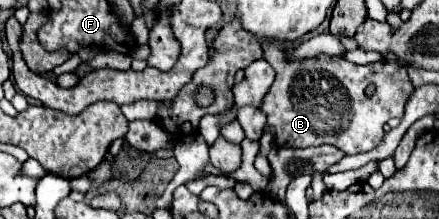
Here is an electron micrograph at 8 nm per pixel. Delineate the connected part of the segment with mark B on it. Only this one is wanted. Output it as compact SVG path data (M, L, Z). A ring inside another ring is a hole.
M263 43L263 55L277 71L277 77L263 97L261 111L267 117L267 131L271 131L277 147L311 147L311 145L335 145L347 155L375 149L383 141L383 125L403 115L413 85L407 71L391 61L377 61L367 65L355 65L345 59L319 55L305 61L287 63L283 51L273 43ZM375 83L375 95L367 97L363 89Z

